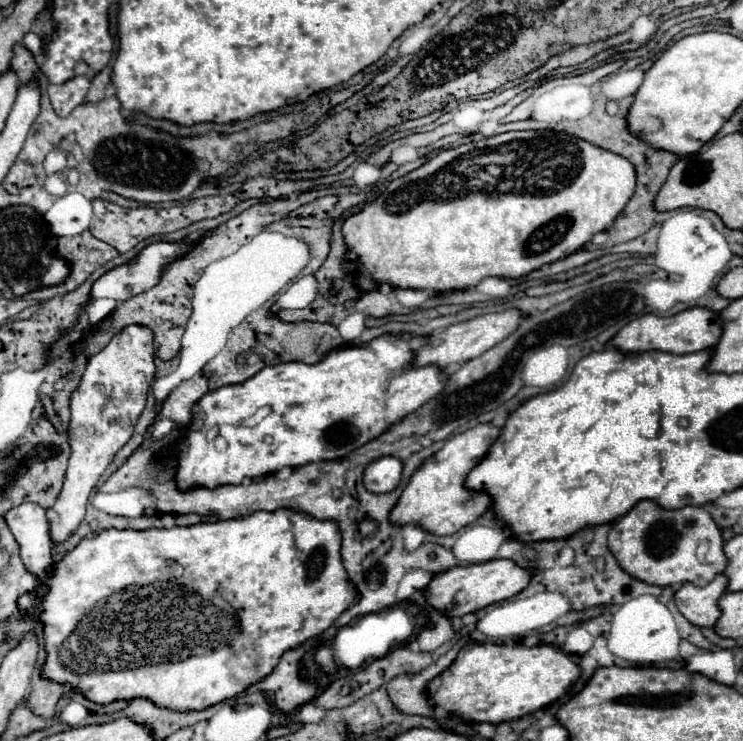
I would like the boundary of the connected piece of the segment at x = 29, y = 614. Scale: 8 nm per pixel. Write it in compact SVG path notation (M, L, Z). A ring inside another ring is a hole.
M32 502L20 504L18 508L12 508L4 516L10 532L14 534L18 546L20 546L20 558L22 564L32 572L38 580L38 584L46 586L46 594L38 596L36 592L28 592L18 598L18 610L22 612L24 618L34 618L36 622L42 624L42 634L44 634L44 644L46 644L46 662L42 666L40 676L48 678L58 684L74 684L82 696L96 704L110 704L114 700L134 700L134 698L146 698L154 706L186 712L186 710L204 710L210 708L226 698L232 698L240 692L244 692L248 686L260 682L264 676L268 676L280 656L302 644L304 640L318 636L324 632L356 598L354 584L348 580L346 570L340 560L340 530L338 524L332 520L316 520L306 514L294 512L294 510L276 510L276 512L254 512L246 518L238 520L216 520L216 522L200 522L194 526L174 526L170 530L104 530L92 538L80 540L80 544L70 550L60 562L54 564L52 572L52 540L50 540L50 526L44 514L44 508ZM170 566L182 566L182 576L174 576L170 572Z

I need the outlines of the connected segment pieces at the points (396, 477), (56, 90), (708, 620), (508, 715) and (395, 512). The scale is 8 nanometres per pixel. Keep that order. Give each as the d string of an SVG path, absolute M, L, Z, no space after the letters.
M382 456L366 466L364 472L364 488L374 494L392 492L400 482L402 460L394 456Z
M74 76L64 84L50 84L48 96L54 112L58 116L68 116L78 104L84 102L88 86L90 86L90 78L86 76Z
M718 574L704 588L694 586L694 584L688 584L688 582L682 584L674 592L674 600L676 600L678 610L682 612L682 616L690 624L712 628L714 622L720 616L718 598L724 594L724 590L726 590L726 576Z
M470 642L458 652L454 664L450 664L448 686L442 686L432 700L450 716L460 720L500 724L532 714L554 702L578 676L578 658L566 654L558 646L538 644L532 648L522 648L520 644Z
M480 424L462 434L452 436L446 444L424 460L424 464L412 474L408 486L402 490L398 504L390 510L392 524L416 524L422 530L436 536L450 536L460 528L476 522L482 512L490 508L490 498L482 492L472 492L464 488L466 474L484 458L492 442L498 438L500 428L490 424Z

